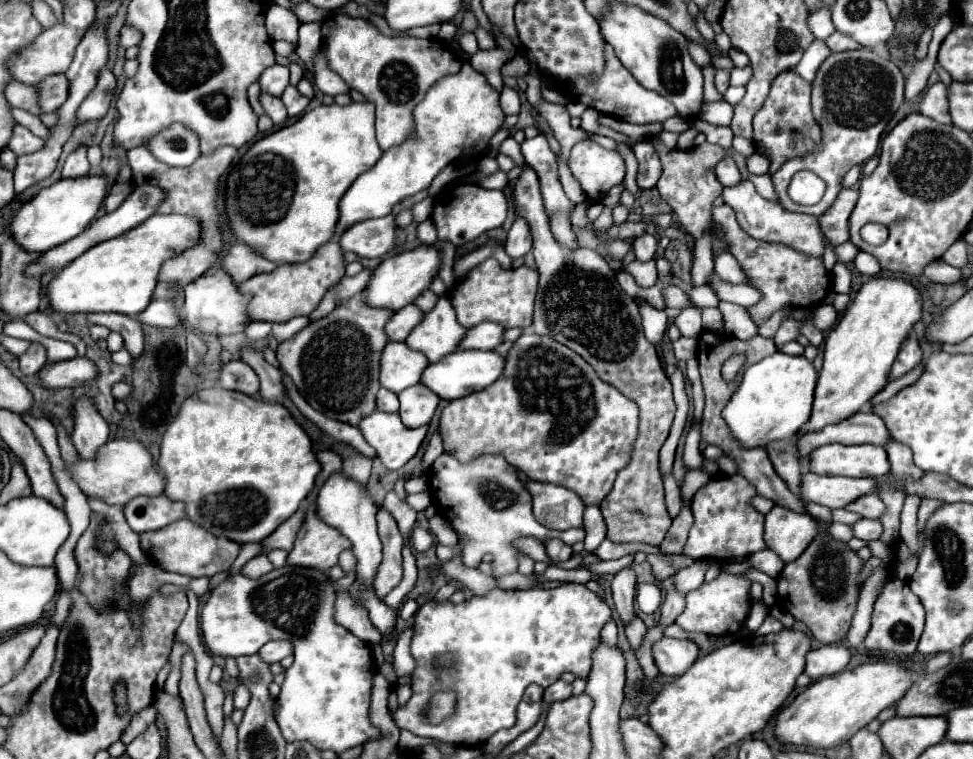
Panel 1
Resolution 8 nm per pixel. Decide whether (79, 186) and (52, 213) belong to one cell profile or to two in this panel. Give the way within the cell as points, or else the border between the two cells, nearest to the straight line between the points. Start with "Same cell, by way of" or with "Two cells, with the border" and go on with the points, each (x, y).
Same cell, by way of (70, 204)

